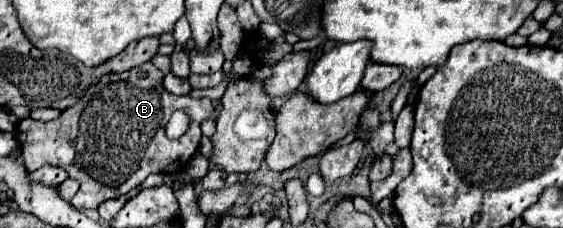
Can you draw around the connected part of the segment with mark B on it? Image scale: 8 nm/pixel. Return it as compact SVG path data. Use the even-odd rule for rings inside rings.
M142 64L128 72L114 72L108 76L102 76L100 82L90 86L70 110L64 110L56 120L40 122L40 120L20 120L16 126L16 140L22 148L22 158L28 168L28 172L34 172L42 168L44 164L60 166L68 172L70 178L76 178L80 182L78 194L70 200L74 208L86 210L86 208L98 208L104 200L120 198L128 194L132 188L140 186L152 172L164 172L164 174L178 174L186 170L190 158L196 154L202 132L200 122L214 114L214 106L210 98L192 98L192 96L174 96L166 92L162 86L164 74L154 64ZM174 110L184 110L192 118L192 126L188 134L184 134L180 140L168 140L164 126L170 120Z

